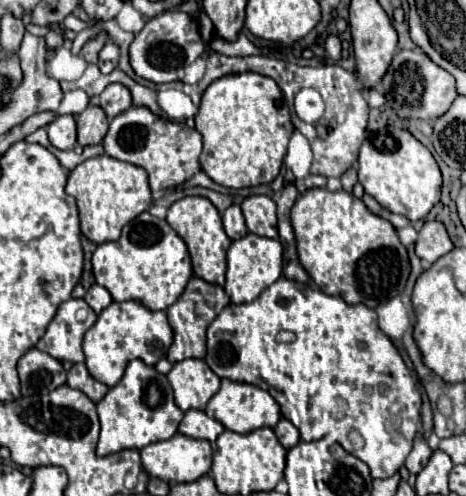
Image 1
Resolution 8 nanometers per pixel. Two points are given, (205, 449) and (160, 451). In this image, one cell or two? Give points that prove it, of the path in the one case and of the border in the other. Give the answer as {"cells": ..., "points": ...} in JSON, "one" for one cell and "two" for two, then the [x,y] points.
{"cells":"one","points":[[183,455]]}

